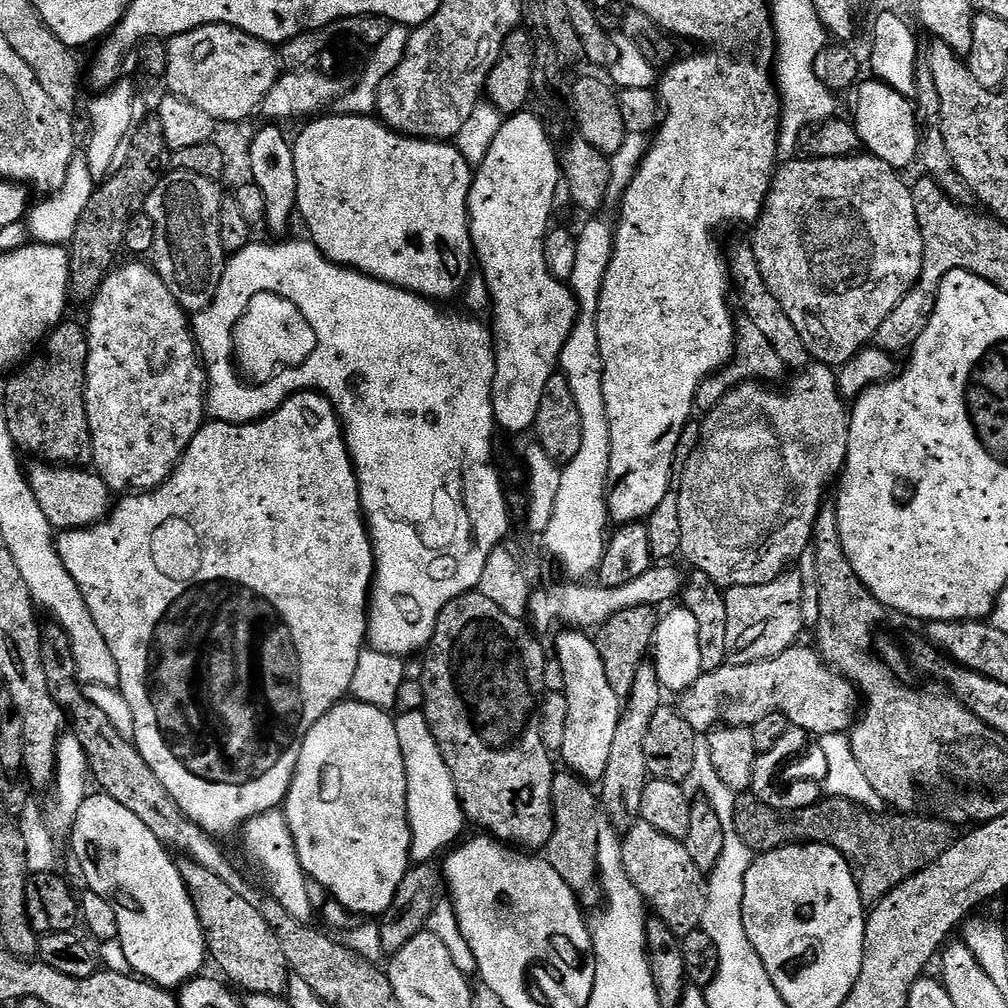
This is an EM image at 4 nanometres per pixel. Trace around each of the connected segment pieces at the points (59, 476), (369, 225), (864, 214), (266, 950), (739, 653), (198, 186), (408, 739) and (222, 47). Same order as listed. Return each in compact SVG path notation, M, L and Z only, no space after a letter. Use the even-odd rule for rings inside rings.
M51 462L27 465L28 485L42 506L42 514L52 523L53 529L93 528L107 517L114 507L114 493L107 482L95 471L80 466L61 466Z
M328 115L309 119L292 146L298 178L298 216L304 219L307 235L317 253L332 264L339 264L341 269L360 272L366 278L381 280L394 288L405 288L425 296L429 302L459 297L474 272L468 221L473 165L462 158L455 143L403 136L381 124L375 115Z
M857 154L846 158L793 158L781 163L772 178L772 189L764 200L764 210L754 226L756 237L750 240L758 266L762 270L762 278L766 282L768 292L782 302L782 310L790 314L790 322L802 334L802 342L806 342L809 357L813 361L829 366L843 366L847 360L858 355L863 348L875 341L878 326L886 322L890 310L906 298L906 294L920 280L922 262L924 261L924 243L918 226L918 214L914 214L914 198L911 187L906 183L897 169L871 154Z
M184 858L178 867L200 919L211 963L216 963L224 971L223 979L237 989L245 988L243 991L248 994L283 997L288 991L288 959L286 954L282 954L282 946L266 918L262 918L246 898L234 894L218 874L210 874L206 866L198 866L198 862Z
M789 570L783 576L777 578L774 582L766 582L762 586L738 586L729 588L724 592L724 601L726 602L726 654L730 664L749 664L750 662L762 662L763 660L772 660L778 654L782 654L787 648L793 647L800 636L800 631L806 628L804 622L804 594L806 591L806 581L799 571Z
M172 170L154 186L146 205L146 217L152 223L150 263L162 282L166 282L170 294L189 314L209 308L212 299L220 295L222 274L226 270L226 253L222 238L218 238L220 188L210 178Z
M423 711L404 712L401 716L395 717L395 722L398 730L398 746L402 746L402 762L406 766L412 860L416 864L427 864L435 861L437 859L435 856L440 851L443 853L461 839L460 831L463 830L464 824L466 825L466 817L460 808L454 778L450 778L450 766L446 766L446 758L442 758L442 750L438 750L438 742Z
M207 24L167 41L168 65L164 71L167 91L206 110L212 120L247 121L282 75L273 45L228 24Z

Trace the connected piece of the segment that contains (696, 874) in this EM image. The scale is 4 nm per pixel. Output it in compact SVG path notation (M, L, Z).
M637 822L623 833L622 862L626 866L630 882L634 882L634 886L642 894L645 905L651 909L656 918L661 919L669 927L673 934L682 938L701 927L706 903L706 876L698 870L698 866L694 866L694 858L690 858L686 846L681 841L654 830L654 826Z

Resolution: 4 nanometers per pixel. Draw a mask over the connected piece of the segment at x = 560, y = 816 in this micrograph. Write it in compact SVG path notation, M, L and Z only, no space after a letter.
M570 770L563 771L555 773L552 779L555 828L550 842L544 849L544 858L580 898L583 907L592 910L603 899L597 870L598 830L602 823L600 800L595 789L587 781Z

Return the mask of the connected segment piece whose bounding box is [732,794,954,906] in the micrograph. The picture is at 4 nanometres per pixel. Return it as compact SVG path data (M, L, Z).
M744 794L736 801L736 813L733 816L732 828L735 839L740 840L751 848L753 853L769 852L785 848L787 844L825 844L834 850L841 852L852 865L854 882L858 886L858 894L866 906L878 903L894 886L906 882L914 874L926 870L946 850L950 850L954 833L953 825L947 819L935 820L934 817L916 816L917 814L888 814L885 820L879 820L879 815L873 814L869 809L861 808L852 804L848 800L843 800L837 796L821 798L814 806L806 806L802 810L793 812L783 812L769 804L763 804L751 794Z

